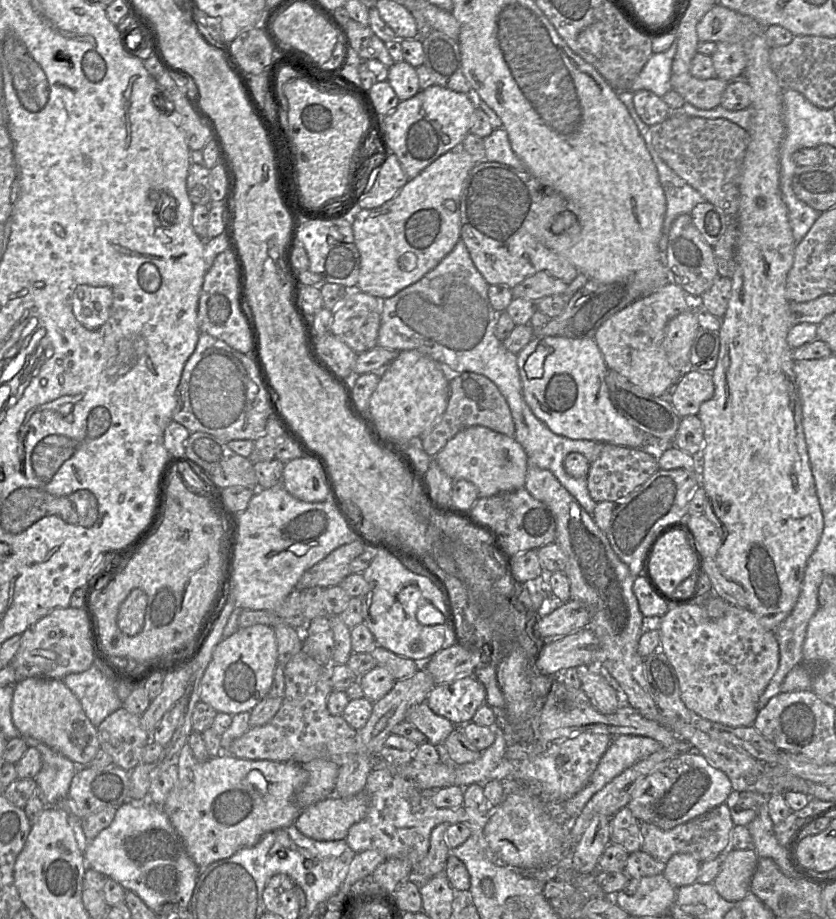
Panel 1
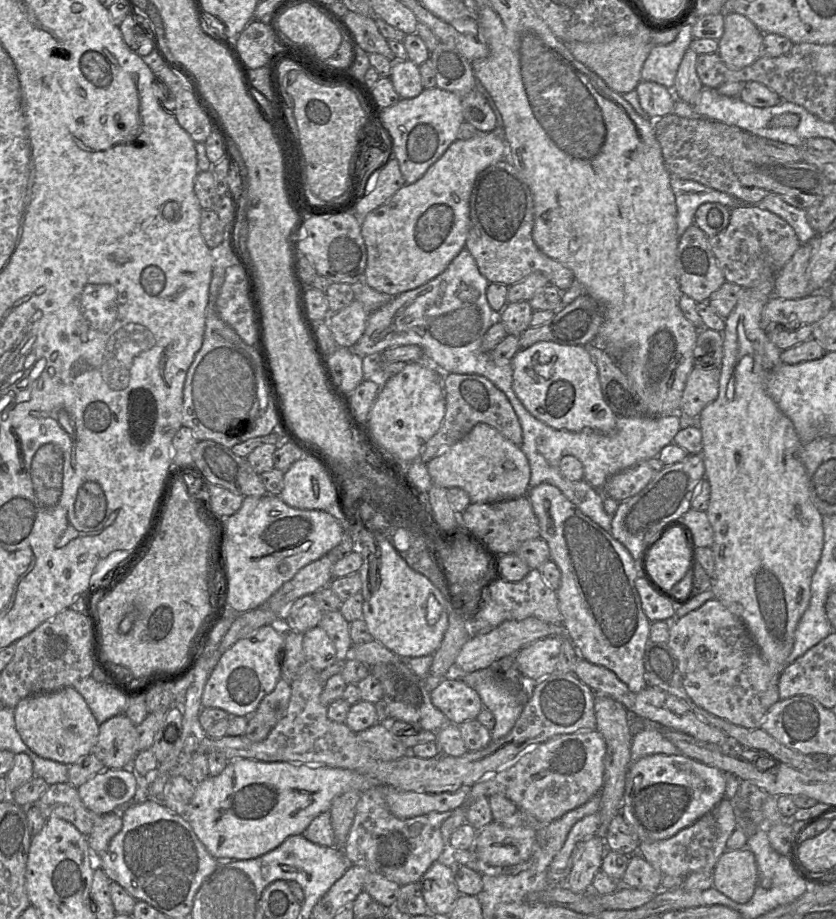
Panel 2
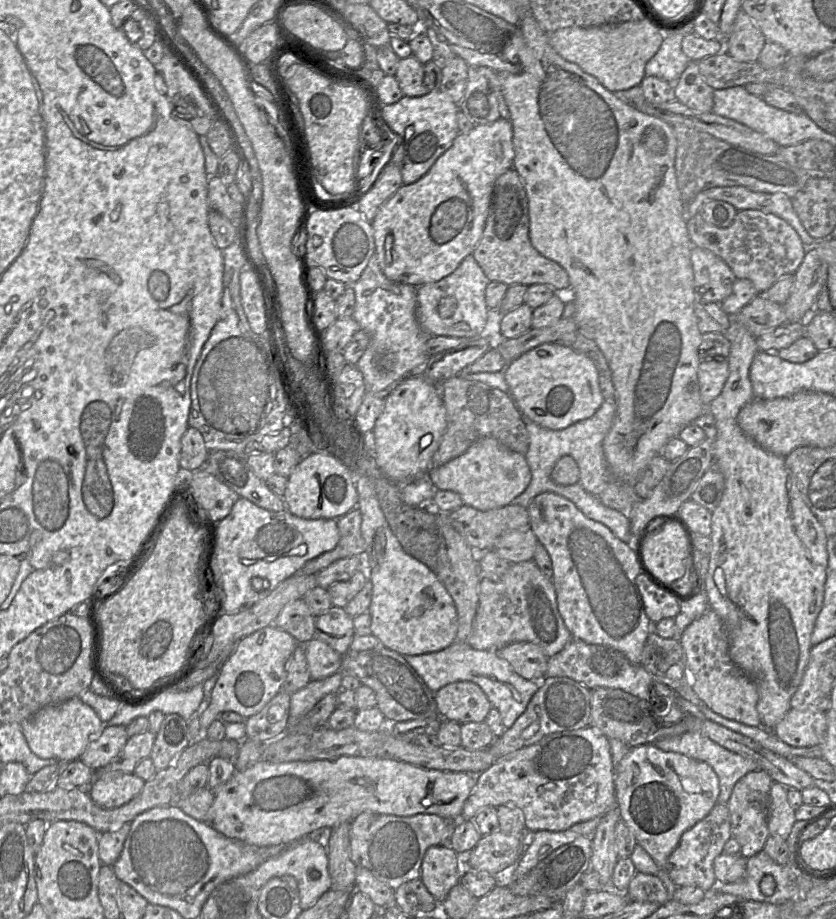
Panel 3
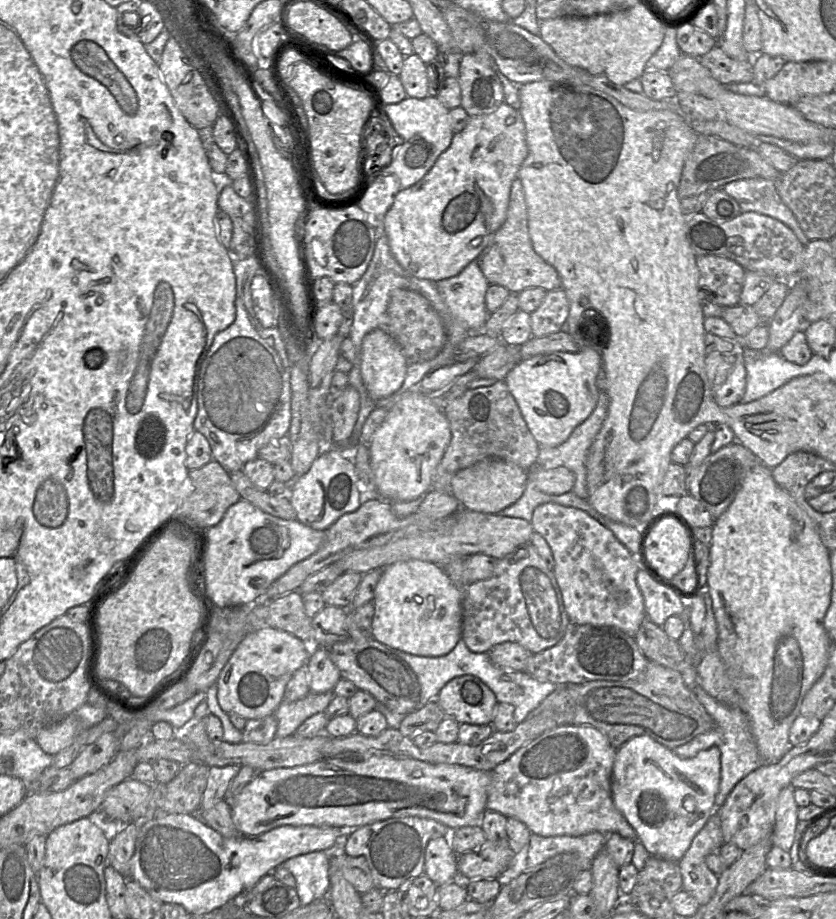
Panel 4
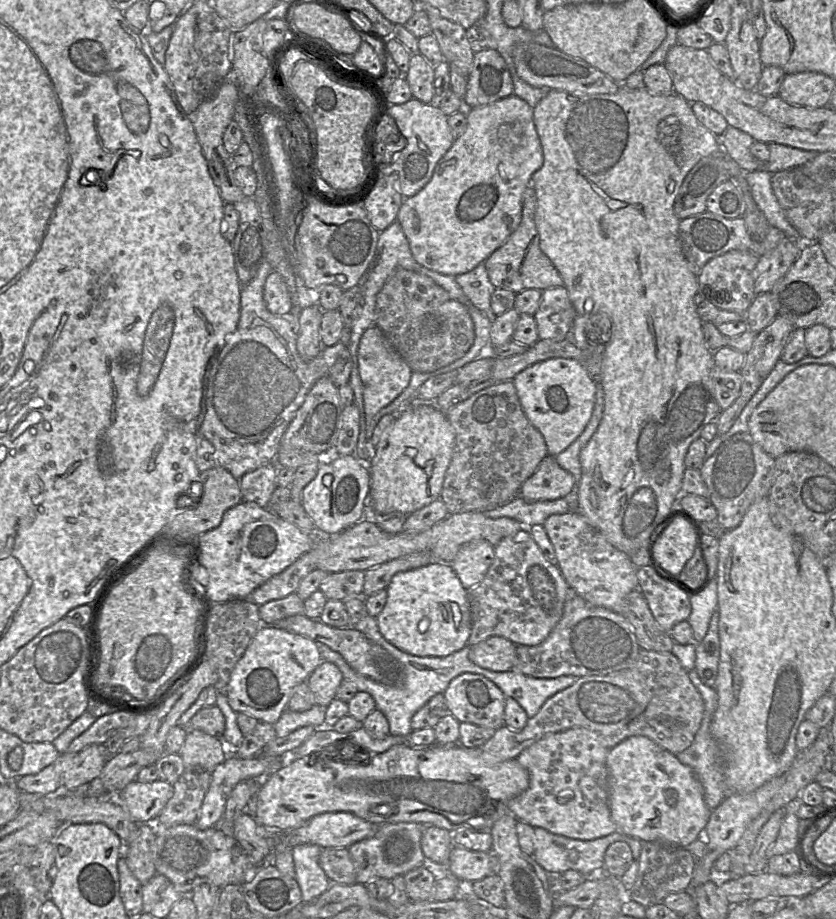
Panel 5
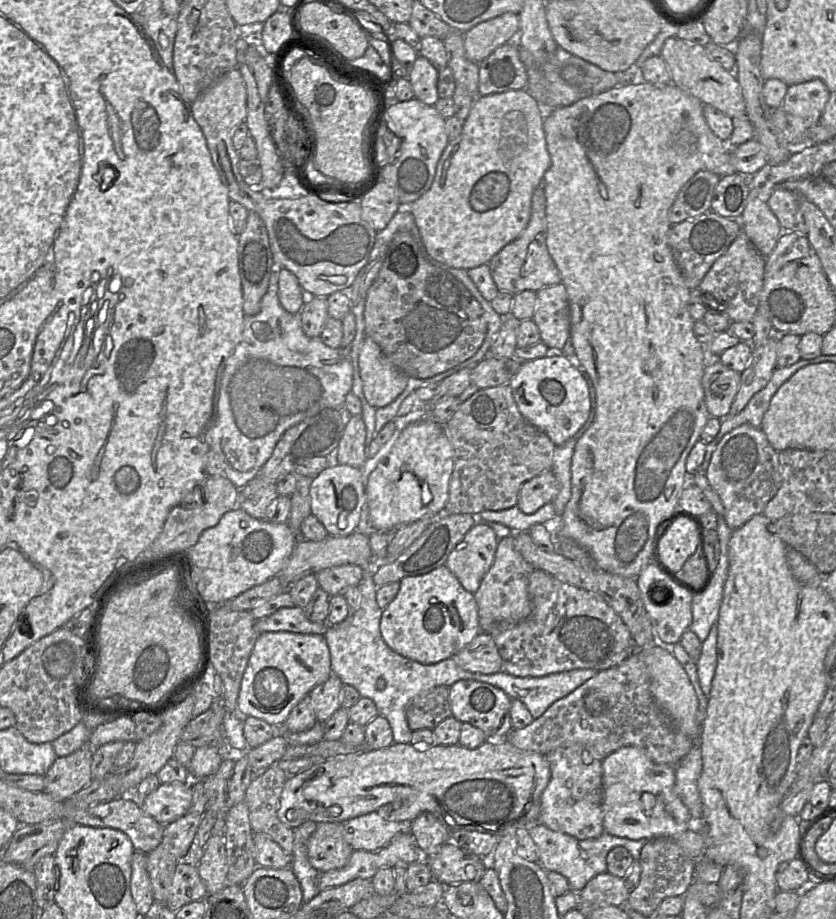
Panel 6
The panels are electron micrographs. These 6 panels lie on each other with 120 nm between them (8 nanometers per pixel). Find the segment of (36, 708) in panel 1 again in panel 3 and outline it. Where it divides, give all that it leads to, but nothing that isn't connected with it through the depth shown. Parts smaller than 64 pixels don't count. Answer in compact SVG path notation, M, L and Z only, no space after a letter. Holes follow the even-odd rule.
M79 697L45 706L20 724L33 753L39 758L56 759L58 762L78 760L91 740L107 726L100 720L94 709Z

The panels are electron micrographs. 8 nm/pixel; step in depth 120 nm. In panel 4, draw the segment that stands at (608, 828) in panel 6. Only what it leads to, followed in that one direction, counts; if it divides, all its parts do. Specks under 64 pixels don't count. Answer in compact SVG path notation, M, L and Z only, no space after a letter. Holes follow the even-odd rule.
M636 736L628 740L616 750L612 769L612 800L615 808L622 814L629 825L635 830L638 841L645 847L650 856L657 856L665 860L678 862L686 853L696 834L703 828L715 809L715 797L720 785L720 750L717 747L700 751L695 757L683 759L672 750L654 741L648 736Z

